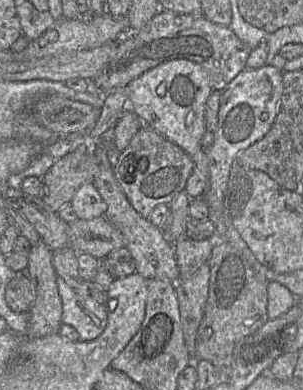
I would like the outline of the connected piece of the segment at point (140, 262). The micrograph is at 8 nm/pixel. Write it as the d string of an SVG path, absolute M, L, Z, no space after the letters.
M113 130L106 131L96 146L97 173L92 182L107 205L104 217L122 233L125 247L135 261L136 272L145 279L161 279L176 283L180 278L180 271L175 258L174 246L158 226L153 225L149 219L142 217L133 208L116 180L114 165L116 165L119 154L115 148Z

